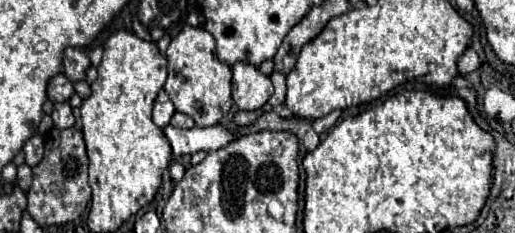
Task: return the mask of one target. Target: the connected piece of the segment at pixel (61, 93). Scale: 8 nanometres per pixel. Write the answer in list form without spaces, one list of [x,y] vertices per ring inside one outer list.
[[[62,72],[56,74],[50,80],[50,84],[48,84],[48,100],[52,100],[52,102],[66,102],[72,94],[74,94],[72,82]]]

